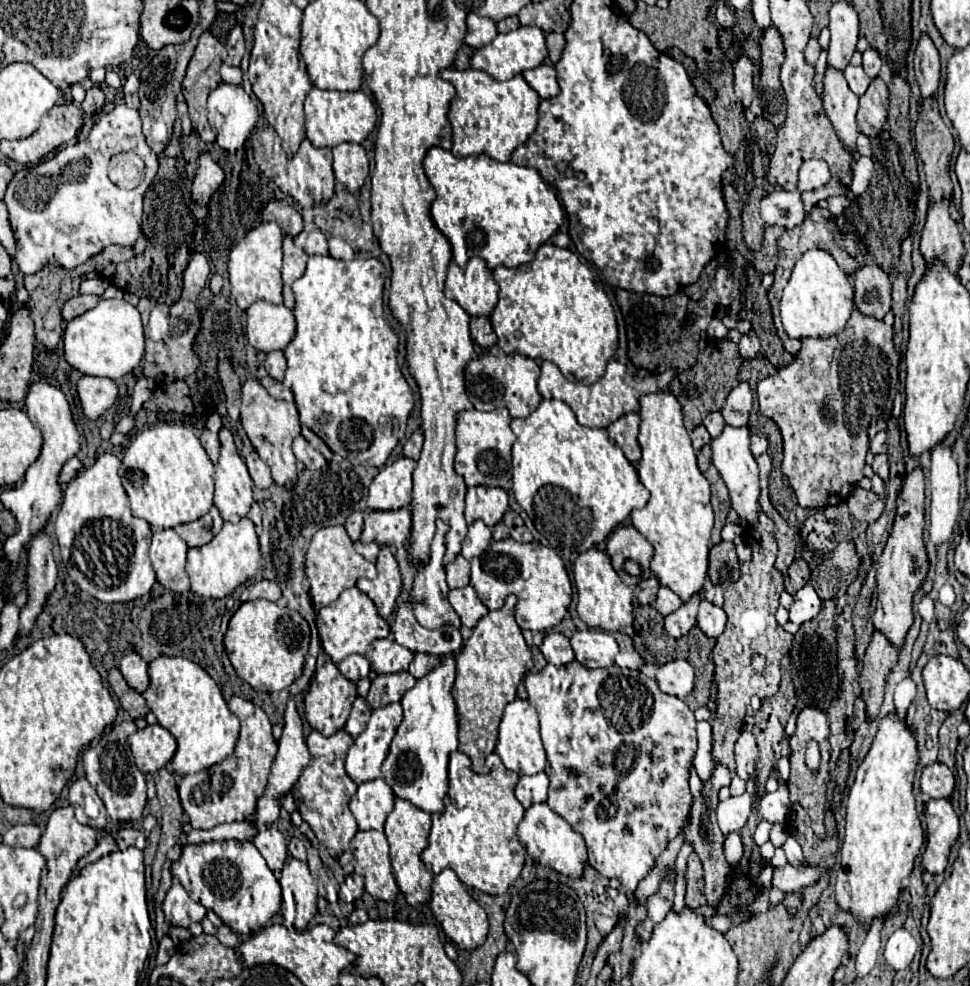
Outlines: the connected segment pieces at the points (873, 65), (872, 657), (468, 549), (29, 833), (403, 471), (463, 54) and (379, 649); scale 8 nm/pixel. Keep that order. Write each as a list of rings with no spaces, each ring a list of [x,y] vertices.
[[[868,48],[862,56],[864,56],[864,64],[862,64],[864,72],[866,72],[870,78],[876,78],[878,72],[880,72],[880,66],[882,66],[880,54],[878,54],[874,48]]]
[[[874,630],[872,640],[862,658],[859,677],[860,696],[866,700],[866,710],[870,718],[874,718],[880,710],[880,704],[884,698],[884,682],[888,672],[896,664],[896,658],[898,658],[898,648],[890,646],[890,640],[884,634],[878,634],[878,630]]]
[[[476,520],[474,524],[470,524],[468,534],[466,534],[464,542],[462,542],[462,556],[466,560],[472,560],[478,554],[482,554],[490,546],[490,542],[492,542],[490,528],[482,520]]]
[[[36,824],[28,826],[14,826],[2,836],[2,844],[6,846],[22,846],[22,848],[36,848],[40,842],[40,828]]]
[[[400,456],[394,464],[384,466],[368,488],[370,510],[398,510],[410,506],[412,472],[416,462]]]
[[[464,44],[464,46],[460,48],[460,52],[458,52],[458,56],[456,56],[454,68],[456,68],[456,70],[466,70],[466,68],[470,68],[470,54],[474,54],[474,50]]]
[[[382,638],[372,642],[372,648],[366,654],[366,658],[376,674],[396,674],[408,670],[414,654],[408,648],[400,646],[398,642]]]

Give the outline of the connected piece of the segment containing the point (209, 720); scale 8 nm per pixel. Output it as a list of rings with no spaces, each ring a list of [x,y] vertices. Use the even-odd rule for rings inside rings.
[[[160,656],[150,662],[148,674],[150,688],[142,696],[146,698],[148,708],[156,714],[158,724],[170,730],[178,742],[178,750],[170,760],[170,770],[174,774],[194,774],[224,762],[234,754],[240,720],[228,710],[218,684],[208,676],[204,668],[186,658]]]

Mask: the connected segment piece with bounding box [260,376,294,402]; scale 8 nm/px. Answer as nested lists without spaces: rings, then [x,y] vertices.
[[[270,376],[262,378],[262,380],[260,380],[260,384],[266,388],[266,392],[268,392],[272,398],[286,400],[286,402],[292,402],[292,400],[294,400],[294,394],[292,394],[288,388],[284,388],[284,384],[282,384],[282,382],[276,382],[276,380],[274,380],[274,378],[270,378]]]

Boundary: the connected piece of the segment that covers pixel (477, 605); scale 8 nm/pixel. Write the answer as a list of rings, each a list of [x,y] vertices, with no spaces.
[[[468,584],[466,588],[460,590],[452,590],[448,596],[452,608],[456,610],[456,614],[462,620],[462,626],[466,630],[472,630],[476,626],[476,622],[488,612],[488,608],[480,602],[480,598],[476,596],[476,590]]]

